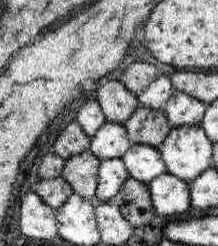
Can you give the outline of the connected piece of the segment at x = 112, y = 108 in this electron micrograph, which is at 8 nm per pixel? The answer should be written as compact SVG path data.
M119 79L106 82L96 92L99 106L109 122L125 125L126 119L141 106L138 95L131 92Z

